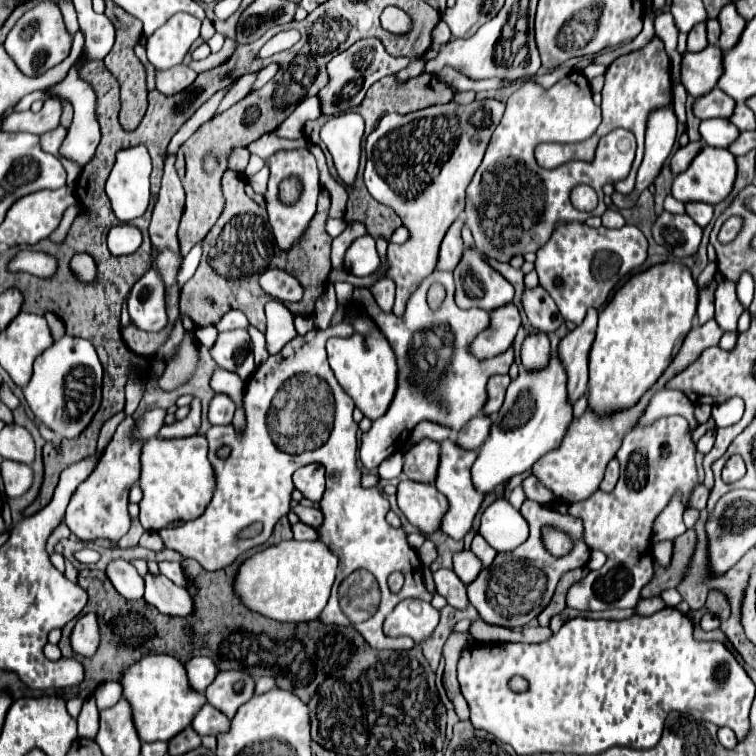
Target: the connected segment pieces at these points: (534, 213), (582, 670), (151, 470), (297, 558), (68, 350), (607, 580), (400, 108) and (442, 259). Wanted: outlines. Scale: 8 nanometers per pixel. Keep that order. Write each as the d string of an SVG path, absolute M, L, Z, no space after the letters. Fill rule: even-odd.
M573 71L573 75L557 81L551 89L543 89L537 83L525 83L523 87L519 87L517 91L513 91L513 95L507 99L507 109L505 115L501 119L501 123L497 125L491 143L485 151L483 163L477 169L473 181L467 187L467 209L465 209L465 221L473 233L475 239L475 247L497 261L509 261L513 255L517 253L529 253L529 251L537 251L541 245L547 243L547 239L553 233L553 227L557 221L585 221L591 215L603 215L603 211L607 209L603 203L603 191L601 185L603 183L613 183L613 181L621 181L623 177L627 177L627 173L631 171L631 163L635 159L635 137L633 133L625 131L625 129L615 129L613 133L607 133L605 137L601 137L599 145L597 145L597 157L593 163L585 163L585 161L567 161L555 169L543 169L537 165L537 161L533 159L533 149L539 143L579 143L589 139L595 129L599 127L599 113L601 109L593 103L591 99L591 89L589 89L589 81L585 79L585 75ZM583 181L587 181L589 187L593 187L599 195L599 205L593 213L583 213L577 211L571 201L569 201L569 193L573 187L581 185Z
M665 607L649 617L641 617L641 615L633 615L629 619L623 621L595 621L595 619L571 619L567 621L555 635L551 635L547 641L537 643L537 645L527 645L527 643L473 643L469 645L469 649L465 649L465 653L461 653L461 663L457 665L457 679L459 679L459 687L461 693L465 697L465 701L469 703L469 711L471 711L471 723L475 729L483 729L491 735L495 735L499 741L505 741L507 745L511 745L519 755L531 755L531 753L575 753L575 755L591 755L591 753L603 753L613 745L623 745L623 747L633 747L633 749L651 749L663 731L663 721L667 717L669 711L681 711L681 713L689 713L695 715L697 719L707 719L715 725L727 725L735 731L737 741L741 743L745 735L749 735L751 731L751 723L749 723L749 707L753 703L755 697L755 685L749 679L749 675L745 673L745 669L737 663L737 659L733 657L733 653L719 641L695 641L693 639L693 623L687 615L681 615L677 609L673 607ZM519 675L523 677L529 687L521 693L515 693L509 689L509 681Z
M193 435L183 439L161 439L161 437L147 439L141 447L139 487L143 491L143 497L139 501L139 519L147 531L159 531L163 527L169 527L175 521L197 519L209 505L213 497L213 487L215 487L213 469L207 459L207 439L203 435Z
M279 541L263 551L257 551L253 557L245 559L235 575L233 591L239 597L239 601L253 613L261 613L263 617L281 621L281 623L301 623L301 621L313 621L321 615L323 607L327 605L331 585L335 581L337 571L337 557L329 551L327 545L321 541Z
M65 335L37 357L33 377L23 387L23 395L37 421L63 439L75 439L89 427L89 421L101 405L101 385L103 367L93 345L85 339ZM69 409L75 411L75 417L69 417Z
M681 415L661 417L647 427L633 429L625 435L617 459L621 463L621 477L617 487L611 493L595 491L587 501L573 503L569 513L573 517L583 519L585 523L585 543L589 549L599 549L607 555L605 567L599 571L589 571L579 583L575 583L567 593L567 607L579 611L605 611L605 609L627 609L635 607L639 601L639 591L653 579L653 561L651 561L651 527L653 519L663 511L669 503L671 495L679 489L683 493L683 501L687 499L689 491L697 485L697 469L695 469L695 443L691 441L689 423Z
M421 73L417 77L411 77L407 81L397 81L395 75L389 75L381 81L377 81L373 87L369 87L367 95L365 95L365 103L359 105L359 115L365 119L365 133L364 141L366 137L377 127L377 121L387 115L387 113L411 113L411 111L417 111L417 109L423 109L423 107L429 107L429 105L435 105L435 103L449 103L459 91L453 87L453 85L447 85L443 83L437 75L431 75L431 73Z
M457 219L447 231L447 235L441 243L441 251L439 251L439 261L437 261L439 271L453 271L461 259L461 253L465 249L463 239L461 239L463 223L465 223L463 219Z

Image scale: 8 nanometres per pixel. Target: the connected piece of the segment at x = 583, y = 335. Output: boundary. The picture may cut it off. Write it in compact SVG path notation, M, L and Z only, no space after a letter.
M589 309L585 321L571 331L559 343L559 357L567 367L567 391L569 401L575 403L587 391L587 363L589 363L589 349L595 339L597 329L597 309Z

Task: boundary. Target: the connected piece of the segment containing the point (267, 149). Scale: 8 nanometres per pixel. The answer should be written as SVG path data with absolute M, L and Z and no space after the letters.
M267 133L261 139L253 141L247 149L255 151L259 155L273 155L273 153L277 153L281 149L301 149L301 147L311 147L311 141L305 139L305 137L299 137L299 139L281 139L275 133Z

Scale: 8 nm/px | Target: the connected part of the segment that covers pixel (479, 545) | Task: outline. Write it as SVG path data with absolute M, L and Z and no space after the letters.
M475 535L473 537L473 543L471 543L471 551L481 559L481 563L485 565L485 567L489 567L491 563L493 563L493 559L495 559L495 555L497 555L497 551L481 537L481 535Z

